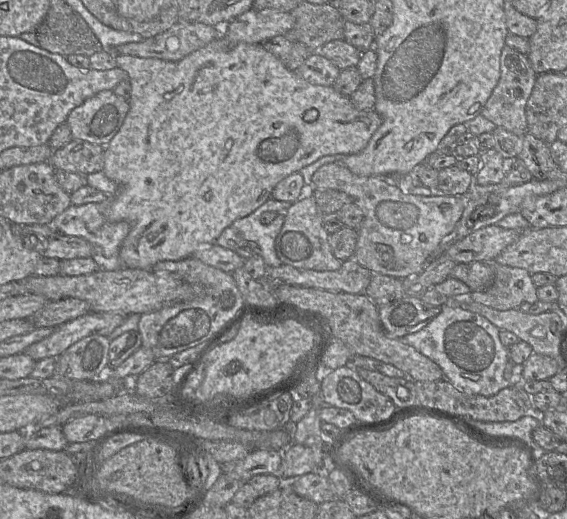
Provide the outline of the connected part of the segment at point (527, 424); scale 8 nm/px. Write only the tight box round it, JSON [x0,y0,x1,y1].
[467,415,540,449]

